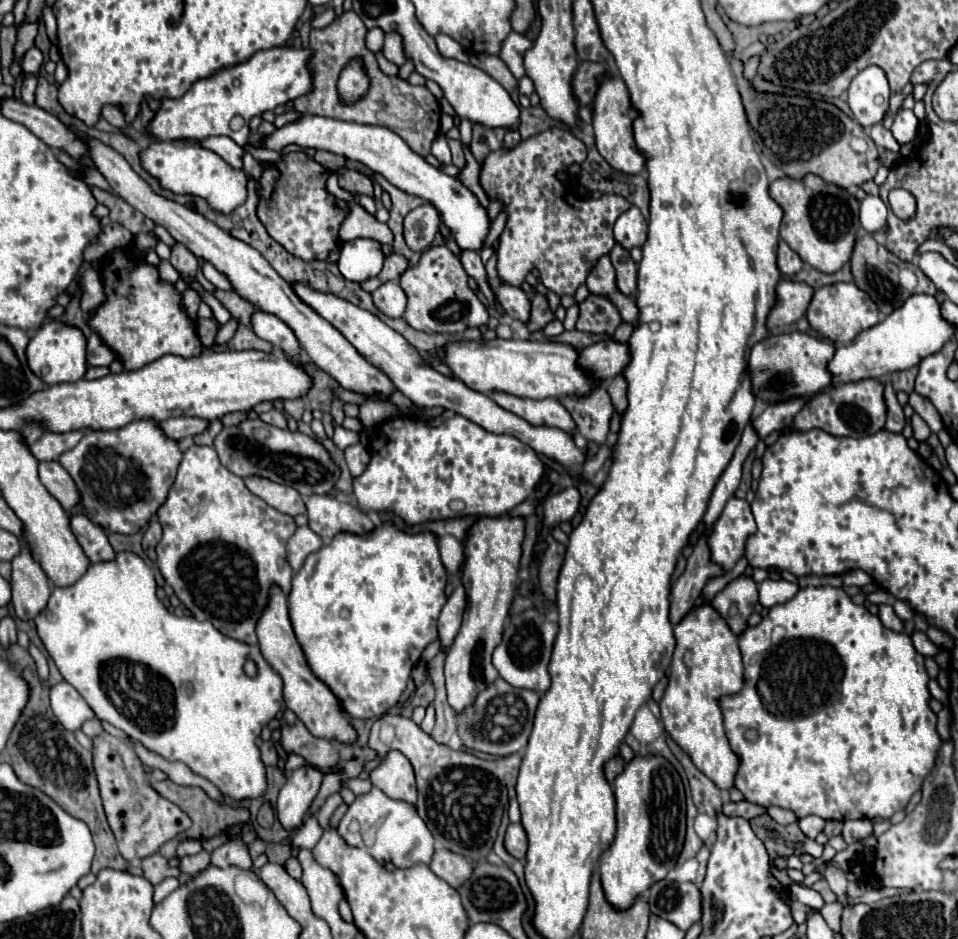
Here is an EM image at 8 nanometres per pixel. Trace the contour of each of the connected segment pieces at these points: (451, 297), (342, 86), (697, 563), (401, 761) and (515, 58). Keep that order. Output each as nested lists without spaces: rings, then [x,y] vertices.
[[[432,246],[424,250],[418,264],[410,266],[400,276],[400,288],[408,298],[404,320],[416,330],[430,334],[458,334],[472,326],[484,326],[490,318],[486,306],[468,286],[468,274],[462,262],[446,246]]]
[[[352,58],[338,78],[338,94],[342,104],[354,104],[366,96],[370,86],[370,78],[364,70],[360,58]]]
[[[700,538],[698,546],[692,550],[684,574],[674,582],[670,596],[670,622],[678,624],[694,606],[694,600],[706,586],[710,578],[722,576],[722,568],[710,562],[710,552],[706,552],[706,538]]]
[[[398,750],[376,758],[378,766],[370,772],[370,782],[394,800],[416,802],[416,780],[410,760]]]
[[[510,32],[502,44],[500,58],[506,62],[506,66],[512,70],[516,78],[522,78],[526,74],[522,60],[524,60],[524,52],[530,48],[532,48],[532,42],[518,32]]]

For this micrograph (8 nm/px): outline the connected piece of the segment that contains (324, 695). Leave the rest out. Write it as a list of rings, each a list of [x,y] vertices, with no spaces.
[[[272,586],[268,592],[268,604],[264,606],[258,622],[256,622],[256,634],[258,634],[258,646],[262,656],[268,660],[268,664],[280,674],[284,682],[284,700],[286,706],[306,724],[306,728],[314,736],[322,736],[328,740],[338,740],[338,742],[354,742],[356,732],[348,722],[346,712],[338,708],[338,700],[334,700],[334,694],[322,684],[308,668],[304,652],[294,636],[290,618],[288,618],[288,606],[286,606],[286,594],[278,588]]]

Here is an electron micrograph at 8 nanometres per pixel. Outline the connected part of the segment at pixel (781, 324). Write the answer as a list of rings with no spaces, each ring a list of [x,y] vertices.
[[[780,280],[776,284],[776,304],[772,306],[772,310],[768,312],[768,318],[766,318],[768,332],[786,328],[786,326],[798,322],[806,314],[812,294],[814,294],[814,290],[808,284]]]

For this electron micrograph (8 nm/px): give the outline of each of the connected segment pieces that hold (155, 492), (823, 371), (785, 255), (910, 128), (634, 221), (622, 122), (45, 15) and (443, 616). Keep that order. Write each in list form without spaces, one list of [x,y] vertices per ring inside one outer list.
[[[142,418],[118,430],[88,430],[58,462],[80,490],[80,502],[72,514],[84,514],[108,532],[136,534],[164,504],[182,462],[182,450],[178,440],[164,434],[160,422]]]
[[[798,330],[766,336],[758,344],[754,344],[748,360],[752,394],[756,396],[756,400],[762,400],[766,404],[780,404],[792,398],[808,400],[818,392],[824,392],[832,386],[828,362],[832,360],[834,352],[834,344],[824,336],[812,336]]]
[[[780,240],[780,244],[778,244],[778,260],[776,260],[776,264],[778,264],[778,270],[780,270],[782,276],[794,276],[794,274],[798,274],[802,270],[800,256],[784,240]]]
[[[900,108],[892,124],[892,134],[898,140],[898,144],[912,142],[916,138],[916,130],[918,130],[918,118],[914,116],[914,112]]]
[[[630,206],[630,210],[626,210],[616,220],[616,226],[614,226],[616,242],[626,250],[630,250],[634,246],[642,246],[646,242],[646,236],[648,236],[648,224],[644,216],[636,206]]]
[[[610,74],[600,78],[600,88],[594,98],[594,122],[592,122],[596,134],[596,148],[614,170],[624,174],[640,174],[646,168],[646,158],[638,152],[634,142],[634,130],[632,130],[634,120],[636,120],[636,110],[630,102],[624,80],[618,74],[614,74],[614,78]]]
[[[47,5],[42,9],[41,17],[46,27],[46,33],[53,44],[57,43],[57,22],[52,8]]]
[[[460,584],[454,588],[452,596],[444,604],[444,608],[440,612],[440,620],[438,620],[438,634],[440,634],[444,650],[448,650],[452,646],[454,636],[458,634],[458,628],[462,624],[464,610],[466,610],[466,590]]]

